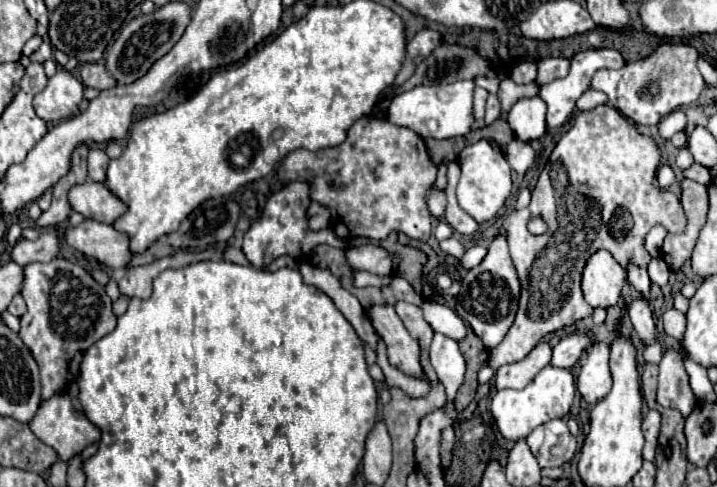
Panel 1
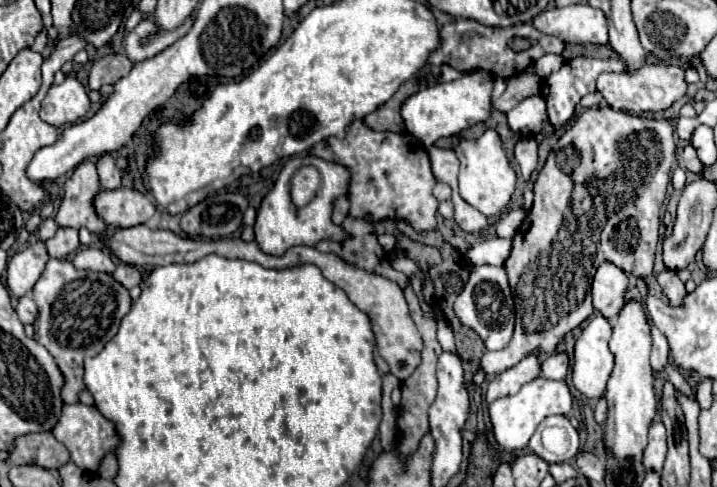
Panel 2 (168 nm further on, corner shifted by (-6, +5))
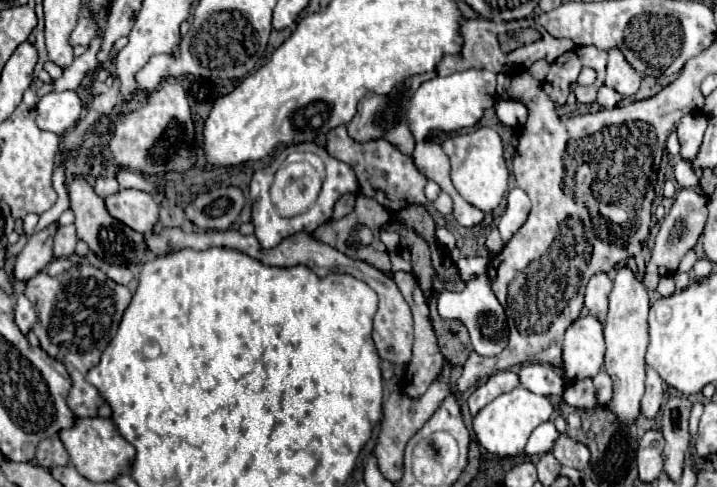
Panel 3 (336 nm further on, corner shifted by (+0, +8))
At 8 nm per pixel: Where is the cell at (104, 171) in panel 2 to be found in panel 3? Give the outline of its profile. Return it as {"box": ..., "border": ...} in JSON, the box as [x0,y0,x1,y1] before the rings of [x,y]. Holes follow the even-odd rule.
{"box":[95,177,119,197],"border":[[[97,177],[97,183],[95,183],[95,191],[99,197],[107,197],[111,193],[115,193],[119,189],[117,185],[117,179],[115,177]]]}

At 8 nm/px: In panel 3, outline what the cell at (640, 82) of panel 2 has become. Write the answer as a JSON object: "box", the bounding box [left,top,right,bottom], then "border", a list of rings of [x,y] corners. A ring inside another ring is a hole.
{"box":[597,85,623,109],"border":[[[603,85],[598,91],[597,103],[599,103],[602,108],[612,109],[615,105],[619,105],[621,101],[623,101],[623,95],[617,93],[615,89],[607,87],[607,85]]]}

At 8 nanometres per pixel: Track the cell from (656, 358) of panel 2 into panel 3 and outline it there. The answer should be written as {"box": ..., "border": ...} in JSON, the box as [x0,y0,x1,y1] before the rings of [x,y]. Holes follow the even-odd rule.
{"box":[641,367,663,419],"border":[[[647,367],[647,381],[645,381],[645,395],[641,401],[641,413],[649,419],[657,415],[663,403],[663,379],[653,367]]]}

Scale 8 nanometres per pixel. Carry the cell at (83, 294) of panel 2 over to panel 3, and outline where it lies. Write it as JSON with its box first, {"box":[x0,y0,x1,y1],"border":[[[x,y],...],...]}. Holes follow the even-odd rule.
{"box":[25,263,131,417],"border":[[[79,263],[65,273],[51,277],[41,271],[27,281],[25,295],[37,307],[37,323],[33,327],[41,349],[53,359],[61,361],[71,375],[71,389],[67,395],[67,405],[77,417],[95,417],[97,407],[103,405],[99,391],[85,381],[85,373],[97,365],[103,349],[113,339],[123,311],[131,303],[131,291],[125,285],[111,281],[101,269]]]}

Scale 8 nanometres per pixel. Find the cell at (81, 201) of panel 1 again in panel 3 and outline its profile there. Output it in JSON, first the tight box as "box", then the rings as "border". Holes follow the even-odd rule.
{"box":[105,189,159,233],"border":[[[121,189],[105,199],[105,207],[111,217],[125,223],[137,233],[151,233],[159,217],[159,205],[149,193],[137,189]]]}

